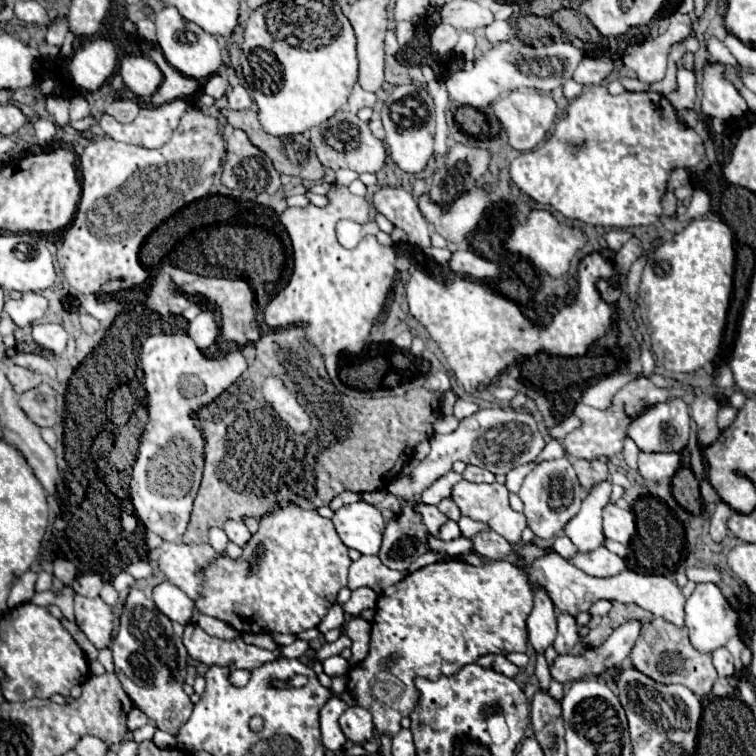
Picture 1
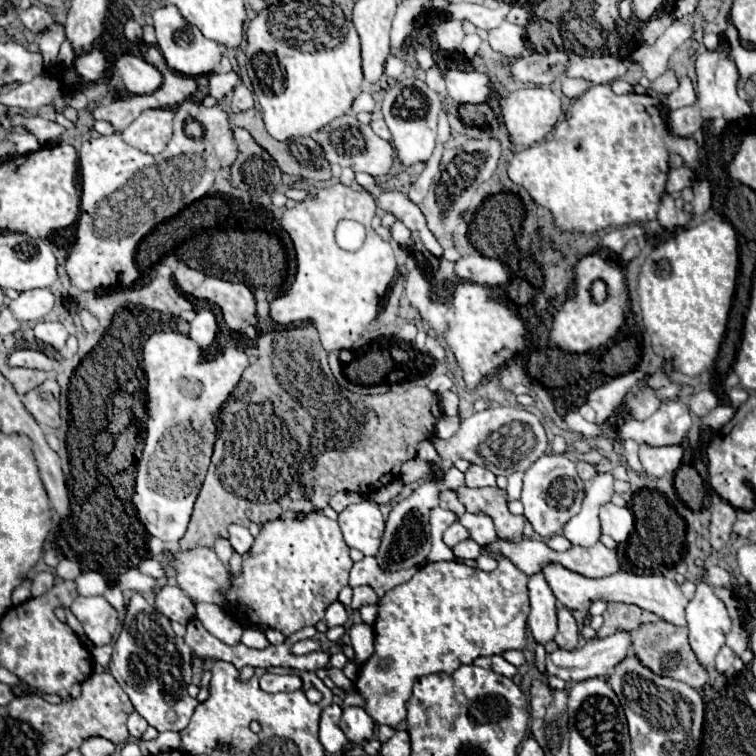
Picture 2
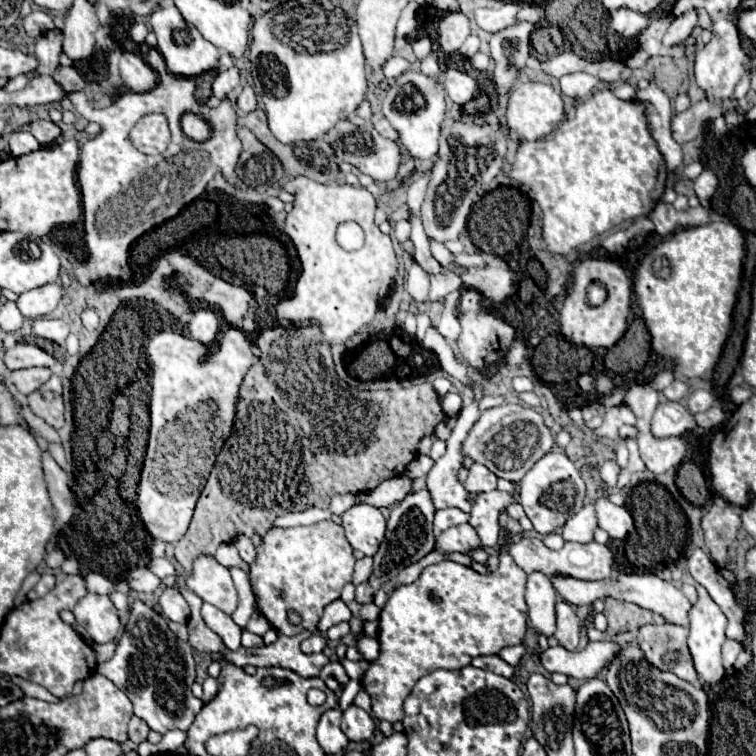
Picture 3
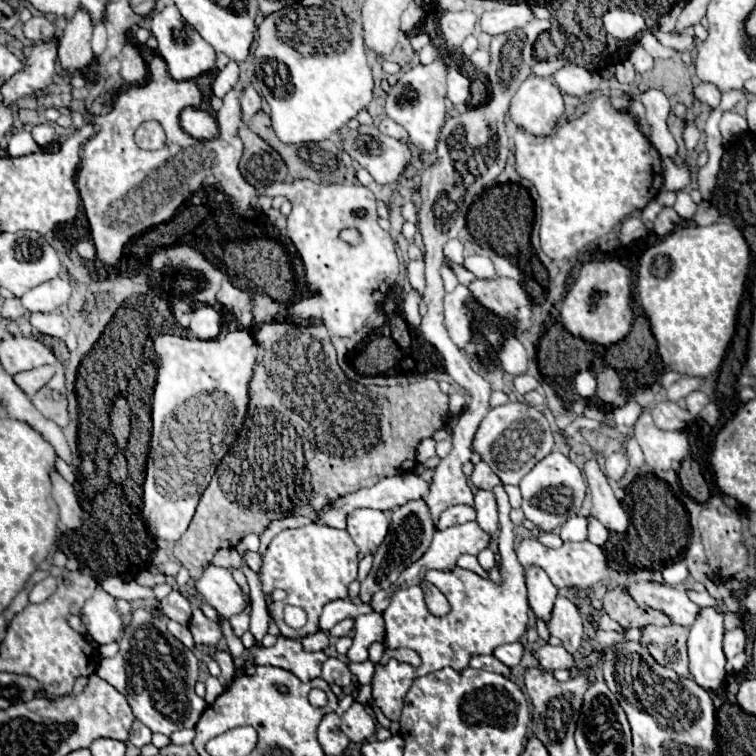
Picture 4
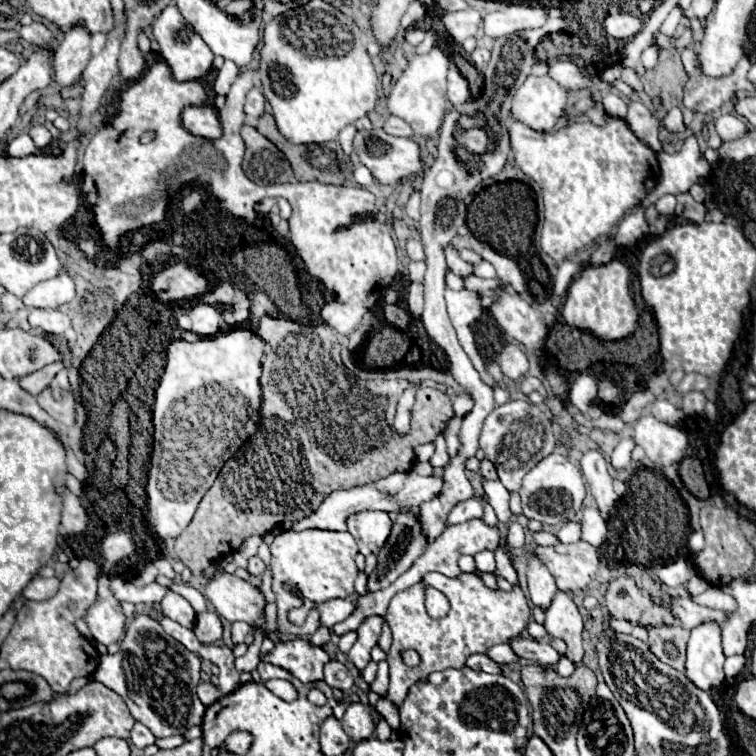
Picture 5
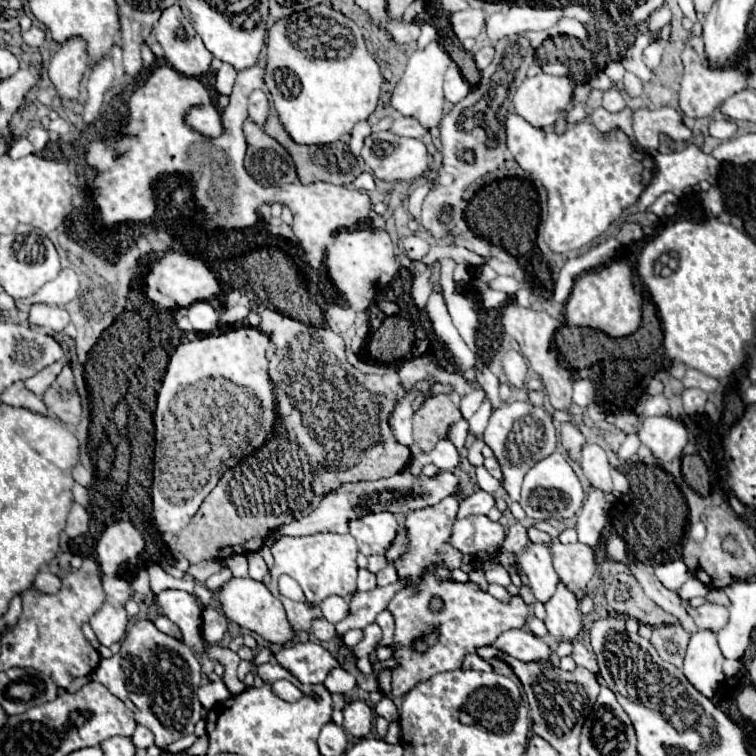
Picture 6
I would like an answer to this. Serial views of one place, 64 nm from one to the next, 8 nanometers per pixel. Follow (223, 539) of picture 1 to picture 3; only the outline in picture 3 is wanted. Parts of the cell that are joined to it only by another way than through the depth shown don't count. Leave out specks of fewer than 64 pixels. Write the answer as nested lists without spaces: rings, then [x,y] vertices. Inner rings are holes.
[[[222,544],[218,550],[216,550],[216,554],[214,554],[214,558],[224,566],[224,564],[234,564],[236,568],[240,568],[240,570],[244,570],[246,574],[250,572],[250,566],[240,558],[240,554],[238,554],[238,550],[234,548],[234,544]]]

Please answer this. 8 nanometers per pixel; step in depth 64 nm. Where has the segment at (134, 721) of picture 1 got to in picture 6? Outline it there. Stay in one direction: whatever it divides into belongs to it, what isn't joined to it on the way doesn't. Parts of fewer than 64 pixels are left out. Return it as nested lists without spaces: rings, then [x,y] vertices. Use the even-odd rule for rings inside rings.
[[[136,726],[136,732],[132,734],[132,740],[136,748],[150,748],[154,744],[154,736],[146,726]]]

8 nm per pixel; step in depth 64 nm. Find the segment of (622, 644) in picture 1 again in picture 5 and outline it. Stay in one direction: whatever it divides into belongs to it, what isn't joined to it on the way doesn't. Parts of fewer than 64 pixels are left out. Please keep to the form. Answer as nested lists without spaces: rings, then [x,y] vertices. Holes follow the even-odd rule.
[[[514,636],[508,644],[516,652],[516,656],[526,658],[530,662],[552,666],[552,664],[556,664],[560,660],[560,654],[546,640],[538,642],[534,638],[530,638],[530,636]]]

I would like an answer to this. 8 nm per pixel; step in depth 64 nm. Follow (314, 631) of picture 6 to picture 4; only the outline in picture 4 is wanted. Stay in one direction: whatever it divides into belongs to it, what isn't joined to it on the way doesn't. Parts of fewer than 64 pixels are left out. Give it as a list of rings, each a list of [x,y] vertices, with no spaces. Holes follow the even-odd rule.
[[[318,630],[316,634],[306,636],[306,638],[302,640],[302,644],[304,644],[304,650],[308,650],[308,652],[324,650],[324,648],[328,646],[328,634],[326,634],[326,632],[322,632],[322,630]]]

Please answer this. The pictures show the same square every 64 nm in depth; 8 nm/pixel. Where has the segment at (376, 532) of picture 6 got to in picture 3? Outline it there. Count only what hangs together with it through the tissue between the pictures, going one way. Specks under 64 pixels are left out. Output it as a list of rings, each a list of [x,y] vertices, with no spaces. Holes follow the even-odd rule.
[[[360,504],[360,506],[348,508],[342,514],[342,526],[354,550],[364,552],[366,556],[374,556],[380,542],[384,540],[386,518],[378,508]]]

